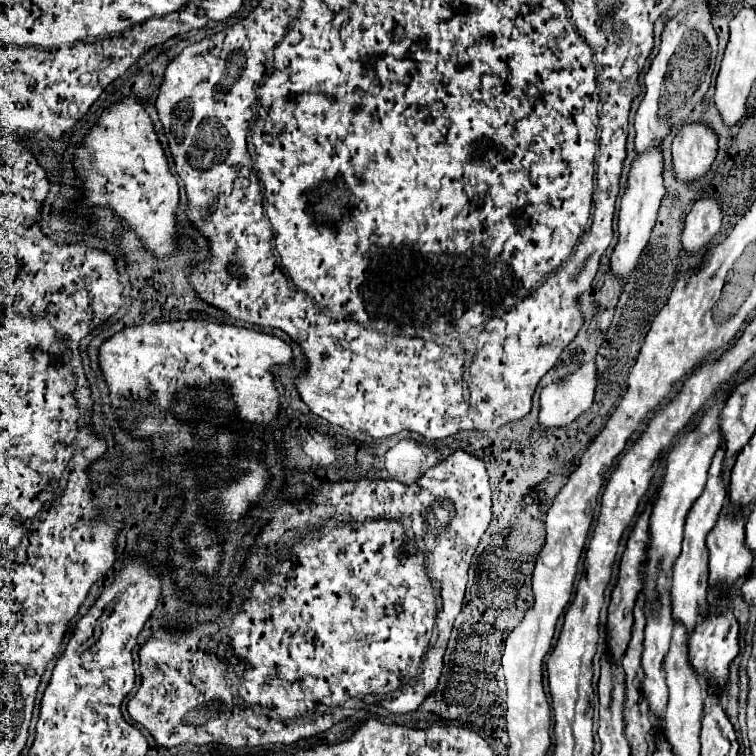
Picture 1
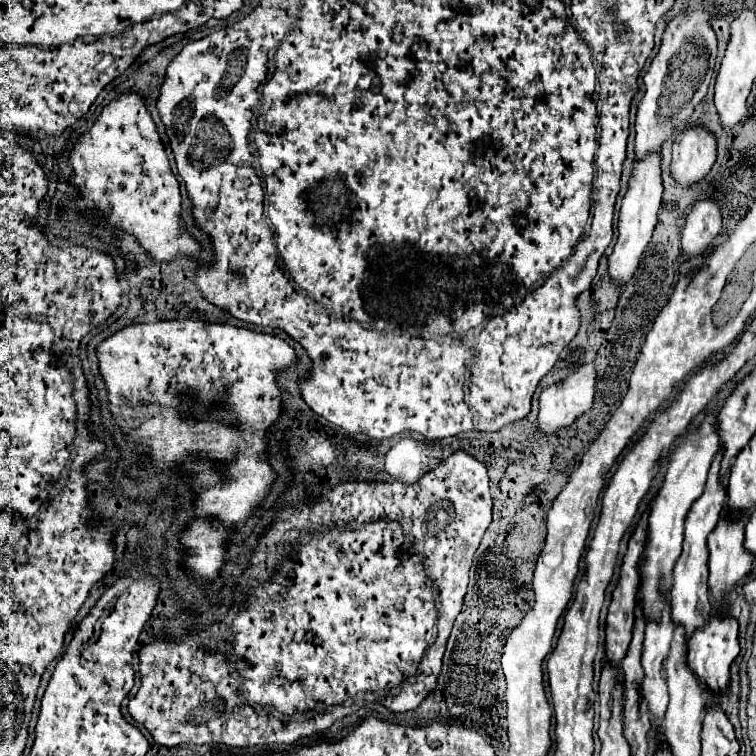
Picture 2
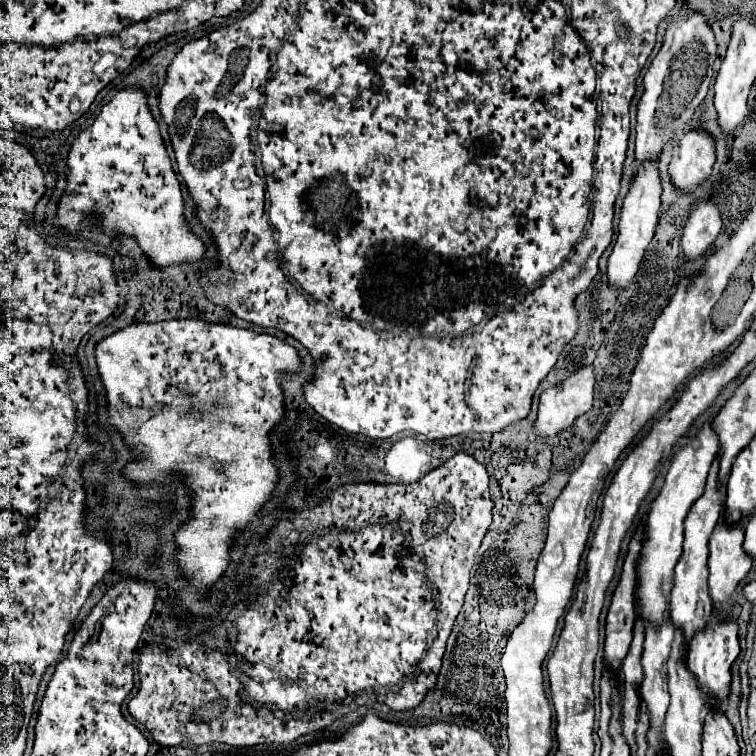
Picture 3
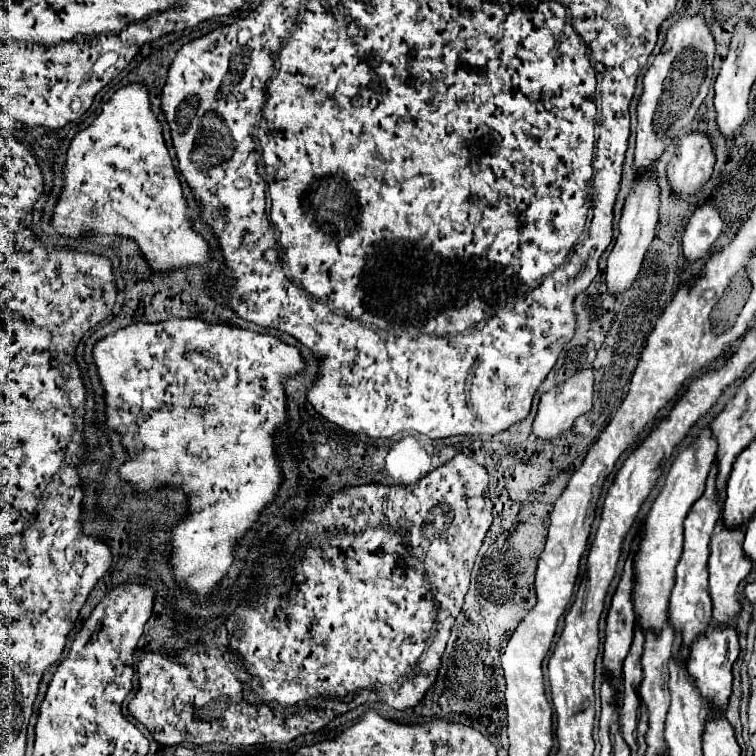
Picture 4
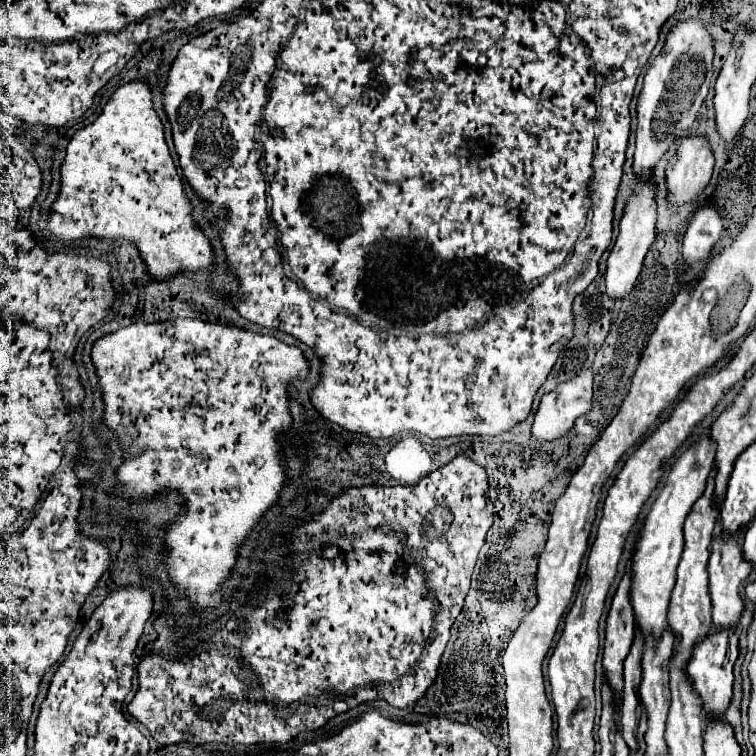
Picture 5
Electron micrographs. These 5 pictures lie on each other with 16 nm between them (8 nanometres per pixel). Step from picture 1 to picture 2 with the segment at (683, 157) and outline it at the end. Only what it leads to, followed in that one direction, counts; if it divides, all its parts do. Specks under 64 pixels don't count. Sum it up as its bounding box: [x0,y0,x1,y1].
[670,126,716,188]

